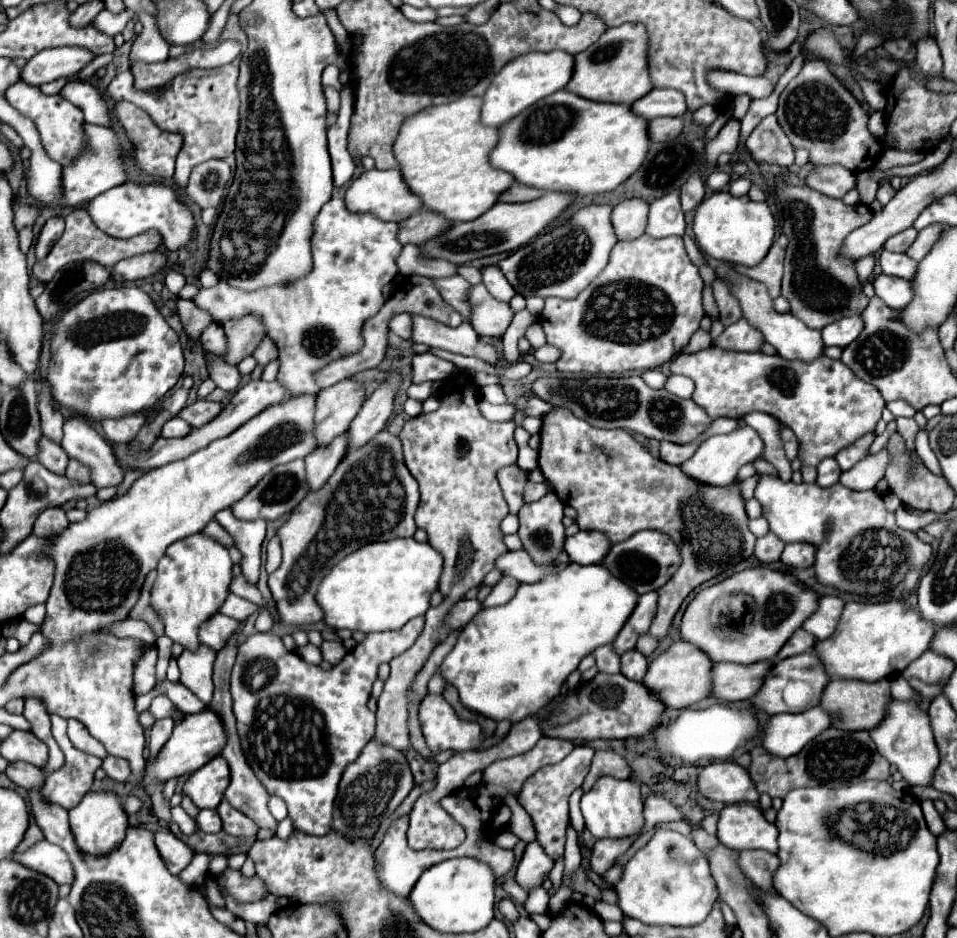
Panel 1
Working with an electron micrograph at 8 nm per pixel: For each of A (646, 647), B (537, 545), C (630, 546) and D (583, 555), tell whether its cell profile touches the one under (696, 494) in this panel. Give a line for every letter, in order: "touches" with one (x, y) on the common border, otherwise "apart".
A: touches (652, 635)
B: touches (558, 497)
C: touches (669, 537)
D: touches (598, 531)

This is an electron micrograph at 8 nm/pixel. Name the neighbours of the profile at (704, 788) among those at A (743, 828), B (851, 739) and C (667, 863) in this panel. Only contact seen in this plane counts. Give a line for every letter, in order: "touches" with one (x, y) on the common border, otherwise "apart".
A: touches (740, 802)
B: touches (752, 781)
C: apart

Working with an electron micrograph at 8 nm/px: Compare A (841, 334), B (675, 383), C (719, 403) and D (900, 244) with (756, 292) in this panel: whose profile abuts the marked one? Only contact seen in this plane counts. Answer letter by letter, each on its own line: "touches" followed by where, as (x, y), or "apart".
A: touches (821, 339)
B: apart
C: touches (797, 360)
D: apart

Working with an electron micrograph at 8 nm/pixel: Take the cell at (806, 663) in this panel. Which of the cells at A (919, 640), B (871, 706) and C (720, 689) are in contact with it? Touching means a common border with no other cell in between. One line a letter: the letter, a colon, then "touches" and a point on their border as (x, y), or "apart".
A: touches (821, 663)
B: touches (822, 691)
C: touches (762, 681)

